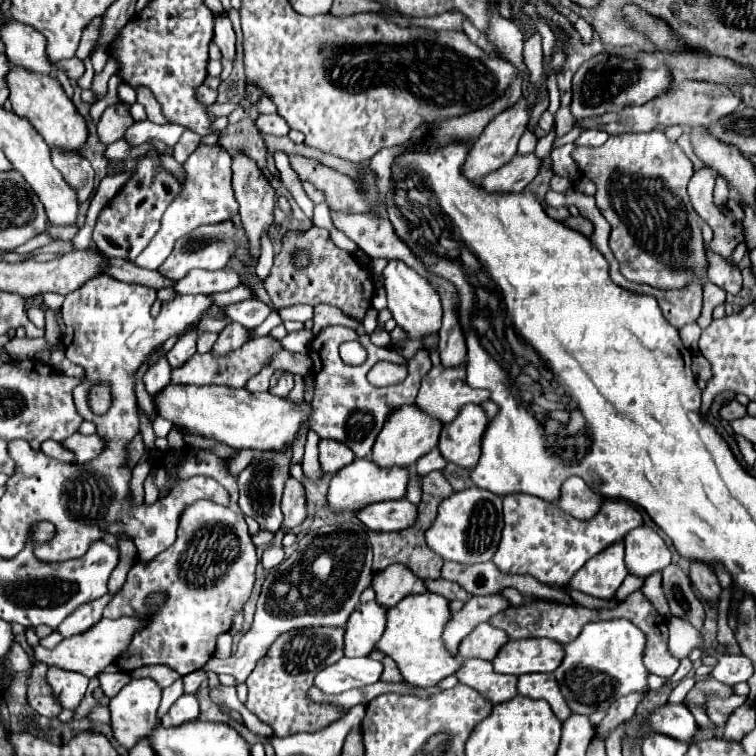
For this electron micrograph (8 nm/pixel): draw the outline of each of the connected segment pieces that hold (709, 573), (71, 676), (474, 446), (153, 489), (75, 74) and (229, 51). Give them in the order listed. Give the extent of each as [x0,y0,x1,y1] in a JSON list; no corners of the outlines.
[[691,562,721,608],[47,666,89,710],[439,404,489,468],[144,476,159,504],[57,58,85,80],[213,10,235,60]]

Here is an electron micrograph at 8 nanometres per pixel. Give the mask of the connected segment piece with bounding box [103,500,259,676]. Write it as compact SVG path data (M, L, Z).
M199 500L197 504L191 504L185 510L185 516L181 516L175 544L165 552L157 554L151 562L141 562L141 560L135 562L127 574L123 588L113 596L113 600L107 604L103 612L105 618L139 616L145 612L147 594L151 592L167 594L167 602L161 608L161 612L157 612L151 618L149 626L145 626L133 636L133 642L129 644L127 652L117 658L119 668L129 672L145 664L167 664L173 670L177 670L181 676L199 670L215 654L217 636L231 630L235 616L243 610L245 602L249 600L255 584L257 564L259 558L255 552L255 544L251 542L251 536L247 532L247 522L241 512L235 512L229 506L213 504L209 500Z

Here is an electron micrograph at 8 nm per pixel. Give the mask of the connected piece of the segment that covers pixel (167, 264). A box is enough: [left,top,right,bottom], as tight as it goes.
[159,220,249,280]

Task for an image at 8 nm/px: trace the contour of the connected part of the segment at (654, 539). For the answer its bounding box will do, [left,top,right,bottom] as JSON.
[625,526,671,580]

